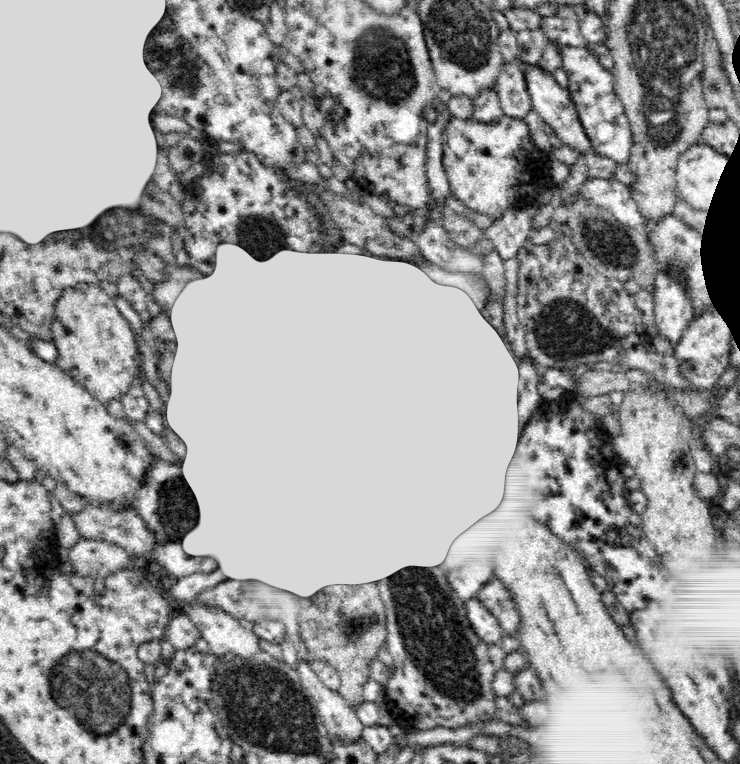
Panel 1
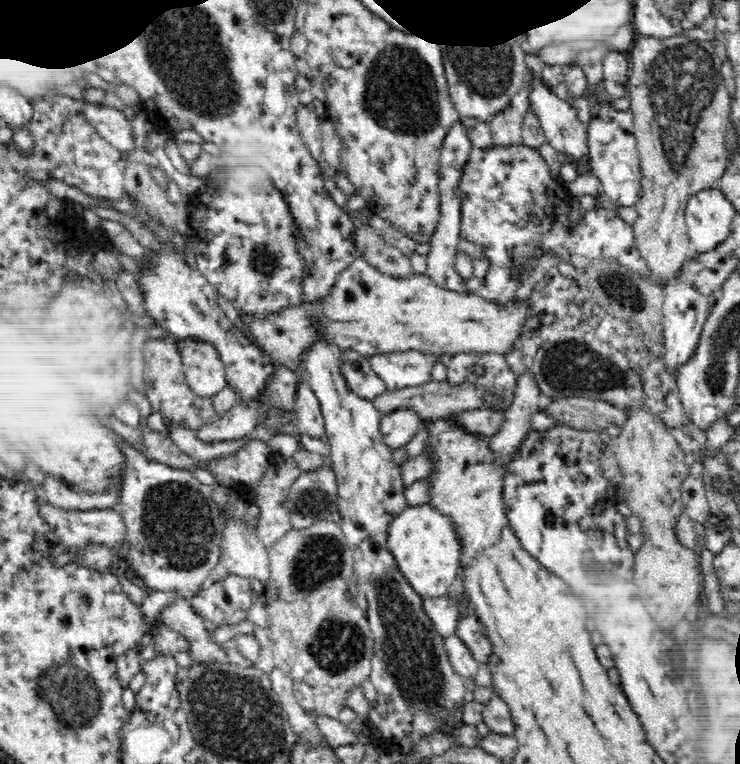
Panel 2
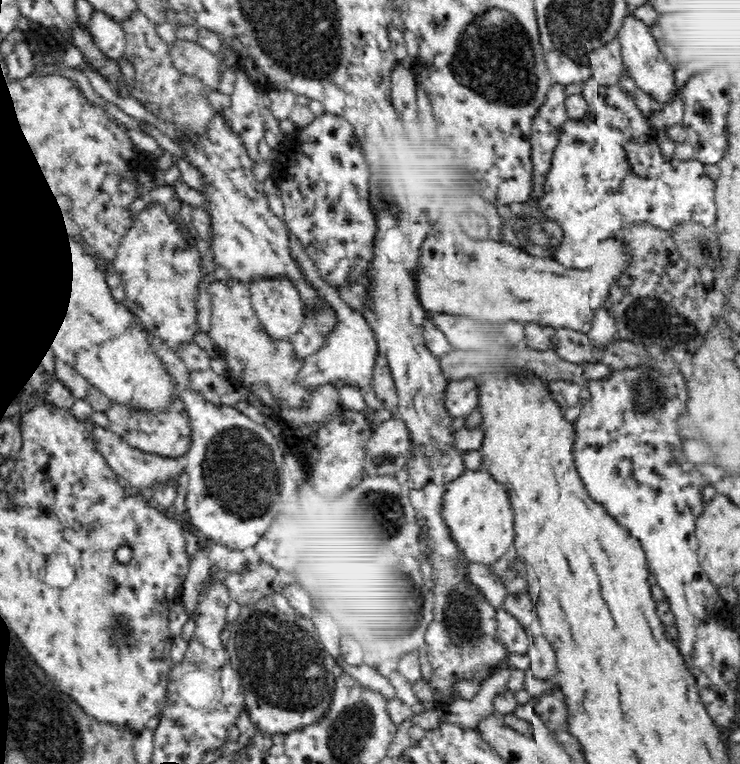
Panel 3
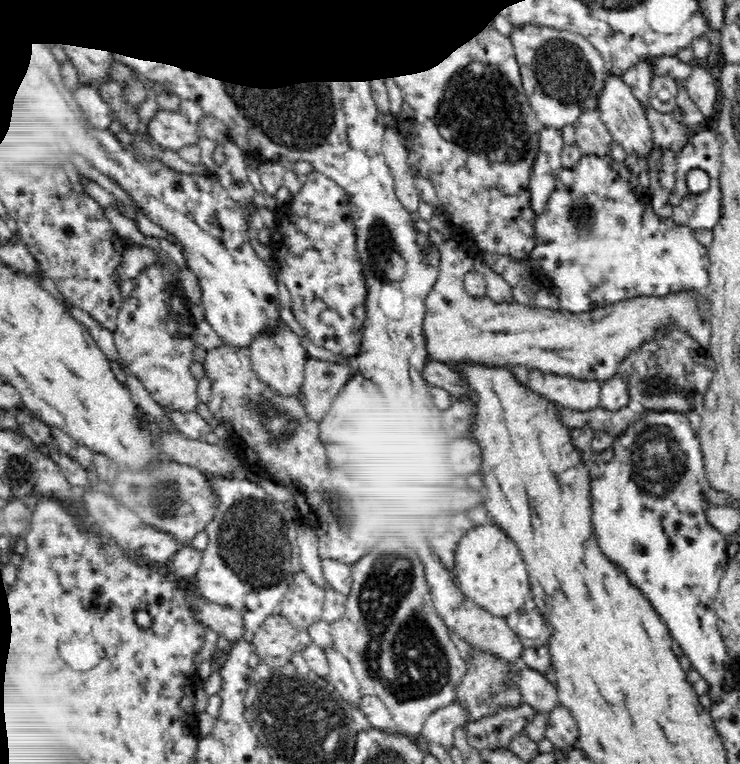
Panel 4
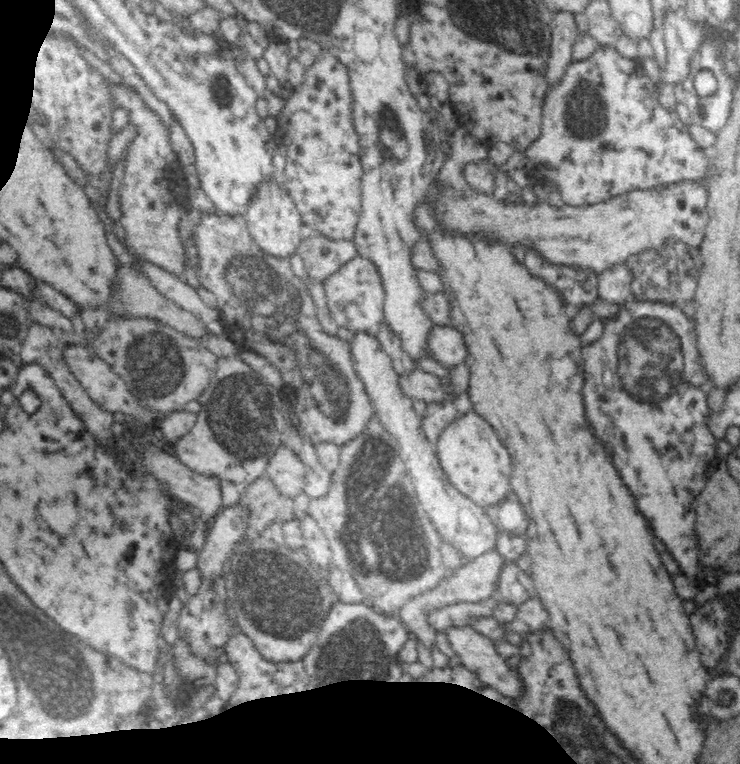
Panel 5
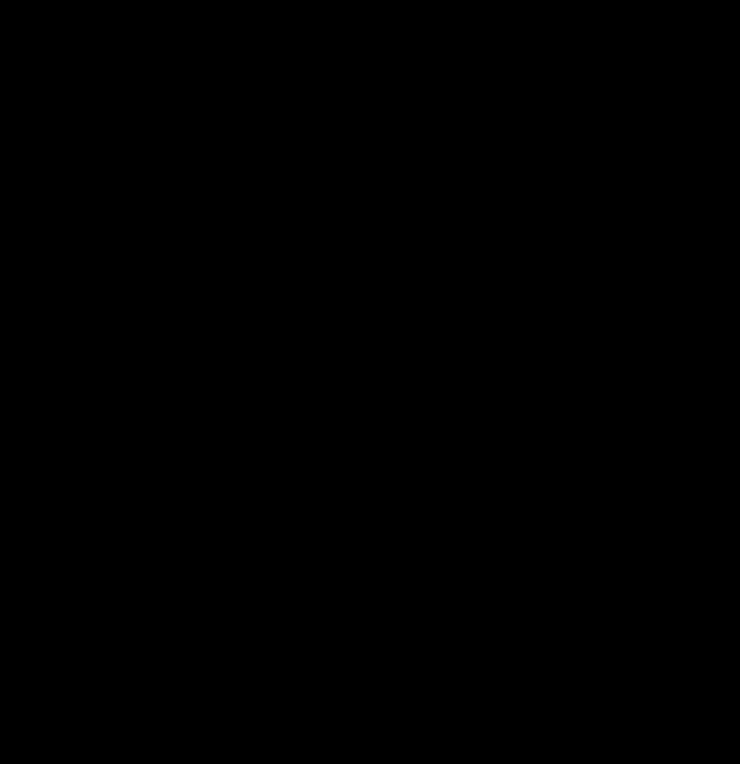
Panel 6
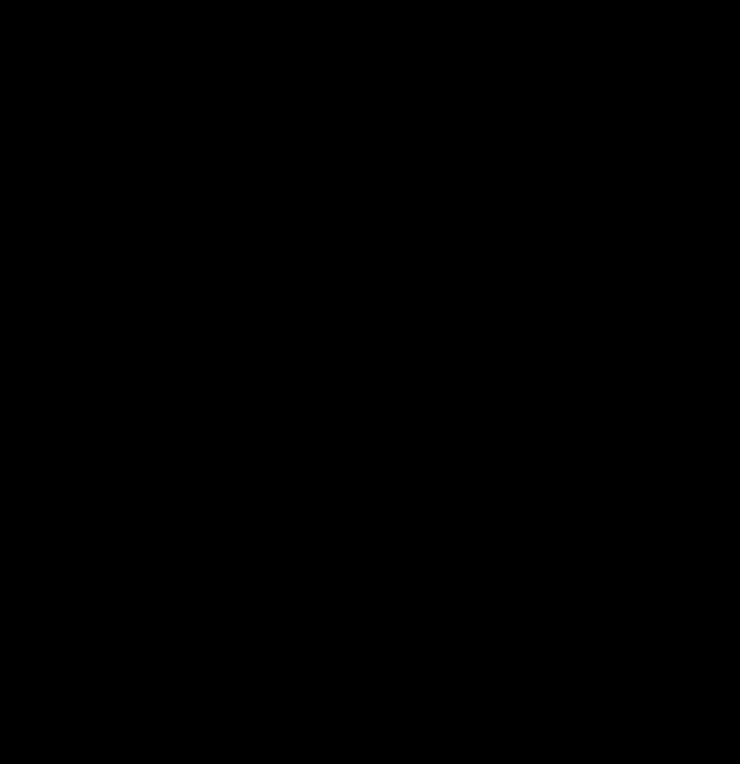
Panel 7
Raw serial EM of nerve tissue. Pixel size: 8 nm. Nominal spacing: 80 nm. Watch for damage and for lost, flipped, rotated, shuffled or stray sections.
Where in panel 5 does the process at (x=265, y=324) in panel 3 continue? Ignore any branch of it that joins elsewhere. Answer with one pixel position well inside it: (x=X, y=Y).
(x=273, y=221)

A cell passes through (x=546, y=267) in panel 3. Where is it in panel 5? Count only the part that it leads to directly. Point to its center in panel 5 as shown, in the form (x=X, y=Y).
(x=598, y=237)

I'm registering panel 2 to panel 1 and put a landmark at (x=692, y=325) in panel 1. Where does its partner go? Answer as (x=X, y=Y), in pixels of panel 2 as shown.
(x=694, y=370)

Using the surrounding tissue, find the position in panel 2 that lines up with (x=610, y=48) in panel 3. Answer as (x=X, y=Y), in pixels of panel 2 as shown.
(x=513, y=100)

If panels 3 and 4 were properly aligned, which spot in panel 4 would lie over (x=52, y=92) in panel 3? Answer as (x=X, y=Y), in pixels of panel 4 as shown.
(x=44, y=173)

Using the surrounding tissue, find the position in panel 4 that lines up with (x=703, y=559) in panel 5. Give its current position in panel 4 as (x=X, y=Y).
(x=723, y=658)

